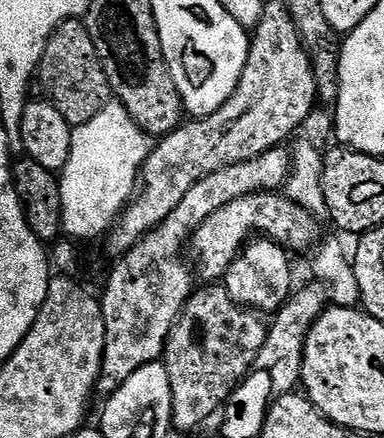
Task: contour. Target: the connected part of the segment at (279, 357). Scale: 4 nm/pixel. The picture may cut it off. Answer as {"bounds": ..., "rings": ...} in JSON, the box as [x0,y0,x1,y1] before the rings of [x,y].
{"bounds":[253,284,328,396],"rings":[[[318,284],[293,291],[288,301],[273,315],[266,331],[264,344],[257,354],[253,370],[268,372],[272,383],[272,396],[291,395],[301,383],[303,346],[311,325],[325,311],[328,300],[327,291]]]}

